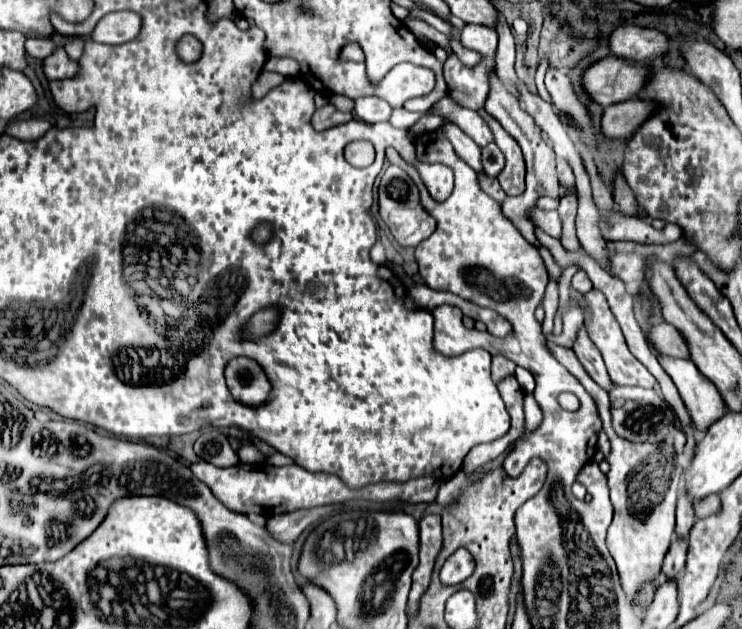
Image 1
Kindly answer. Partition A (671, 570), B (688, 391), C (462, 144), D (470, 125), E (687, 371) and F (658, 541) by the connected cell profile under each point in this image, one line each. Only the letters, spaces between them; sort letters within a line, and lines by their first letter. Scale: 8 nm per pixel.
A
B E
C
D
F

